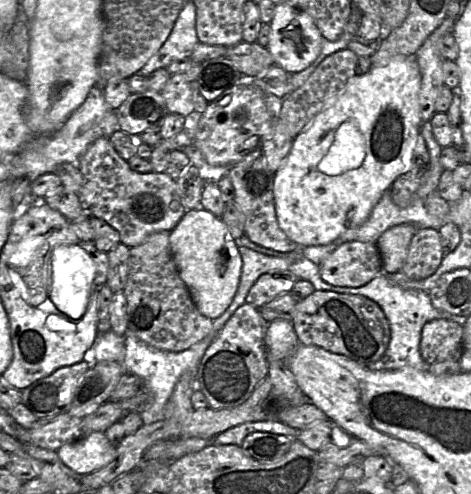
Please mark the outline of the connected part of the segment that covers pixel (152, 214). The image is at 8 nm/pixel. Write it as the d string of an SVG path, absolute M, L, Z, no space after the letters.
M100 137L82 157L79 170L82 186L78 193L81 208L89 208L96 218L105 220L120 234L129 248L143 243L152 233L172 231L187 212L181 202L176 180L165 172L138 173L121 158L110 138Z

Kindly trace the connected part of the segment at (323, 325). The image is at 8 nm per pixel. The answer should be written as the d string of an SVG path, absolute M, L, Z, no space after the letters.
M314 291L296 303L291 323L300 344L323 348L364 366L379 360L391 339L390 325L381 307L360 295Z

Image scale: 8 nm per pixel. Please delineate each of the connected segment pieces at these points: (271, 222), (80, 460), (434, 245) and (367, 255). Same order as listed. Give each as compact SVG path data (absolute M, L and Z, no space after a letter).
M262 148L230 166L227 175L234 187L234 201L245 217L245 235L253 243L280 253L296 250L298 245L289 239L279 227L274 203L275 173L269 169Z
M94 431L61 446L56 452L70 469L87 475L108 465L115 458L116 450L117 446L108 440L105 432Z
M417 229L411 238L407 258L401 272L411 279L421 280L432 275L444 257L438 229Z
M345 242L319 265L321 277L333 286L361 287L383 271L377 244Z

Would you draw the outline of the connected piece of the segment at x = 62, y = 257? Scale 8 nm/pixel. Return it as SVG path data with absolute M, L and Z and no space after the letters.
M60 245L51 256L51 287L49 299L62 313L72 320L79 320L86 312L96 267L80 245Z

